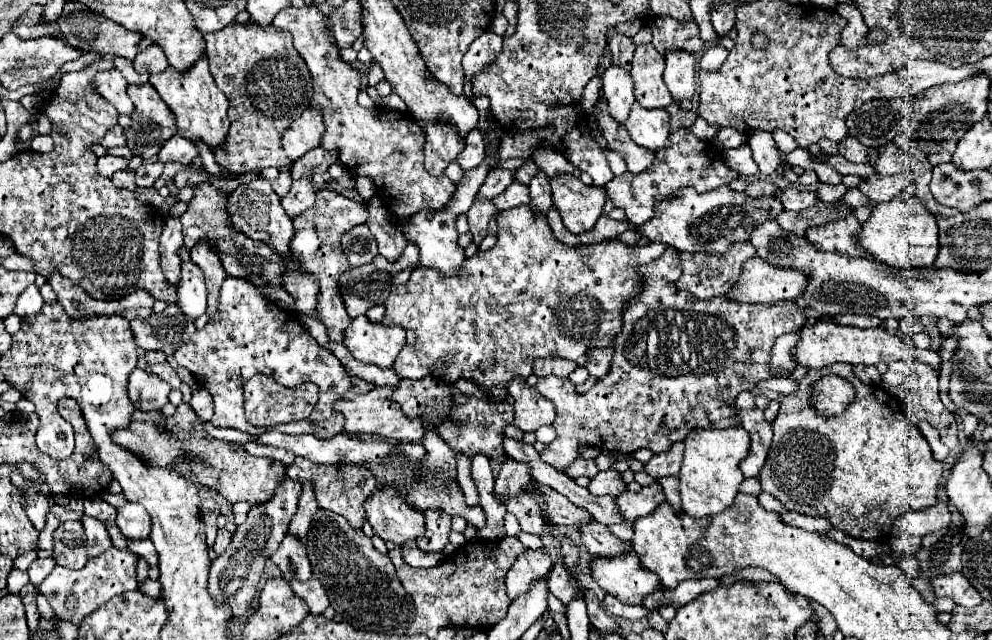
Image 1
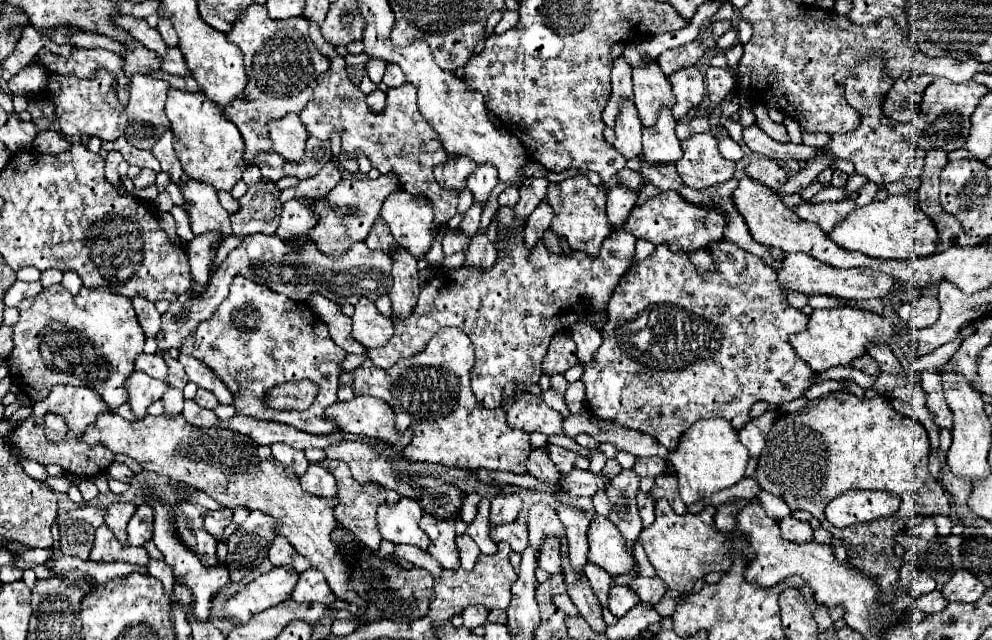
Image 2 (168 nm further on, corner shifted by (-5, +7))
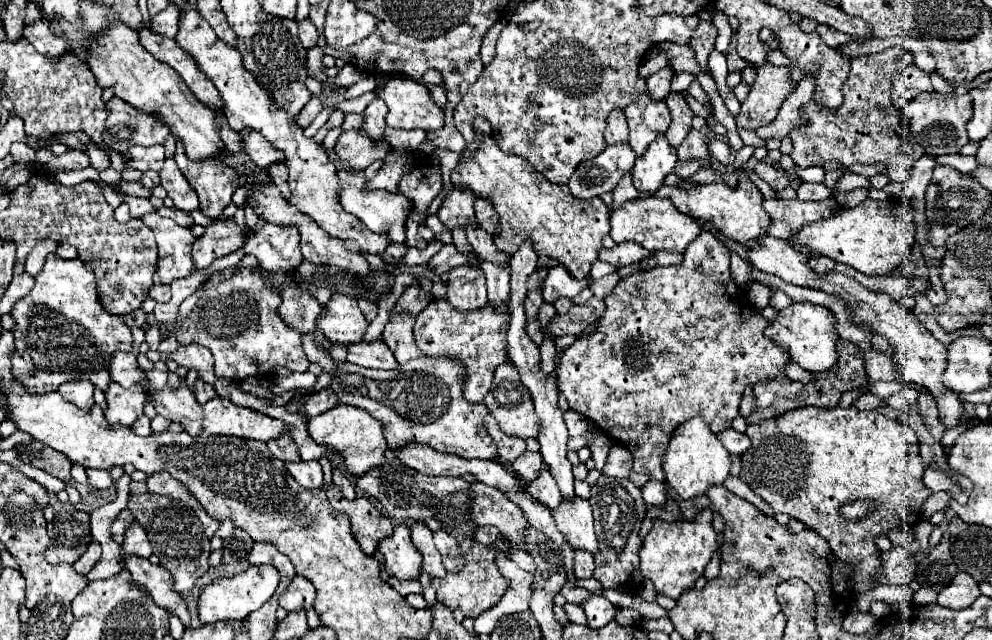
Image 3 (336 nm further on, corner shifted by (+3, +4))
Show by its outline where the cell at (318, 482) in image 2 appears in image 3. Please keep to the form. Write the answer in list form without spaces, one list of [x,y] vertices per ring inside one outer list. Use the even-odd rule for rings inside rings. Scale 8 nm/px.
[[[302,461],[302,463],[292,463],[286,465],[290,475],[304,487],[304,489],[318,489],[324,485],[324,475],[322,467],[318,461]]]

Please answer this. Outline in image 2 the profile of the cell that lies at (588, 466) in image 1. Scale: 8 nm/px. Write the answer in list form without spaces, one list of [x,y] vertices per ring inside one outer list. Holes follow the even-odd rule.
[[[546,444],[546,448],[548,448],[548,456],[554,460],[554,466],[560,468],[560,472],[570,472],[574,468],[574,460],[578,458],[576,452],[570,452],[554,444]]]

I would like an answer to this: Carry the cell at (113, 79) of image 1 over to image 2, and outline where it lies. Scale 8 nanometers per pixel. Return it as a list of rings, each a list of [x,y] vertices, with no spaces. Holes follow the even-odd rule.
[[[74,48],[72,56],[68,58],[38,58],[40,64],[46,64],[52,70],[78,76],[78,78],[92,78],[96,76],[98,68],[106,68],[116,78],[124,74],[122,58],[104,48]],[[52,60],[52,62],[46,62]]]

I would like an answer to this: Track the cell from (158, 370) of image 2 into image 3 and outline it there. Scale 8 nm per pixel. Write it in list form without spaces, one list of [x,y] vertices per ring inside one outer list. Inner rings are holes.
[[[116,353],[116,355],[112,355],[110,375],[122,387],[132,387],[132,385],[142,383],[142,381],[148,379],[146,371],[138,367],[138,361],[136,361],[136,357],[132,353]]]

